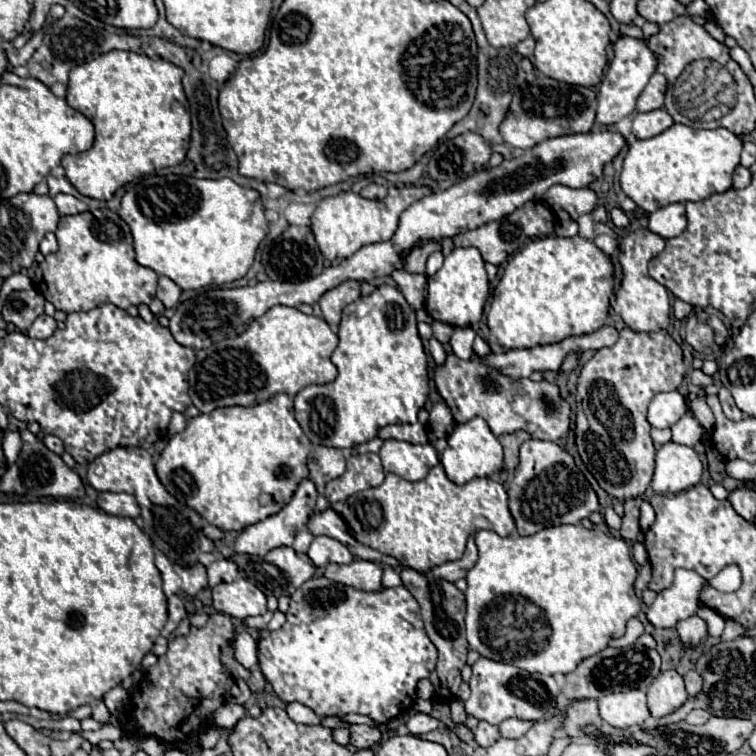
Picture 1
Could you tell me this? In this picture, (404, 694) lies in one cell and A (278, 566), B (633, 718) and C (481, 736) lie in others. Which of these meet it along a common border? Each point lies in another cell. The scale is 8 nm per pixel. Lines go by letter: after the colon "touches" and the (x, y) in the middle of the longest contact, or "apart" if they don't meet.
A: touches (300, 586)
B: apart
C: apart

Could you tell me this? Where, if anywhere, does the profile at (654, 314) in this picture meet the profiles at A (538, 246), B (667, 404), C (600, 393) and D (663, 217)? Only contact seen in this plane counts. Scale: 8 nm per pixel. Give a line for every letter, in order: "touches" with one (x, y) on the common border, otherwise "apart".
A: touches (611, 299)
B: apart
C: touches (645, 331)
D: touches (654, 232)

